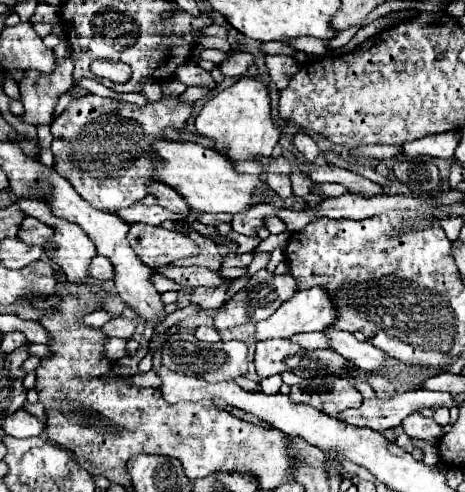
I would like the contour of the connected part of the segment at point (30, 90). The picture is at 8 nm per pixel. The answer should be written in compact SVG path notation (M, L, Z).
M58 58L56 70L52 74L36 74L36 70L26 70L24 78L20 80L20 94L26 114L22 116L26 122L40 126L52 122L52 112L58 102L58 96L74 86L72 80L72 60Z

